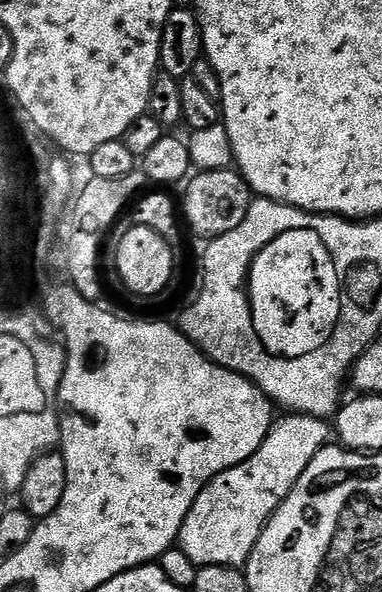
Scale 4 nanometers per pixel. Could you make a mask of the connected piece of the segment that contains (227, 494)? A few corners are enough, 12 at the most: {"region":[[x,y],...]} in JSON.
{"region":[[324,418],[274,422],[195,497],[179,550],[244,568],[330,442]]}

